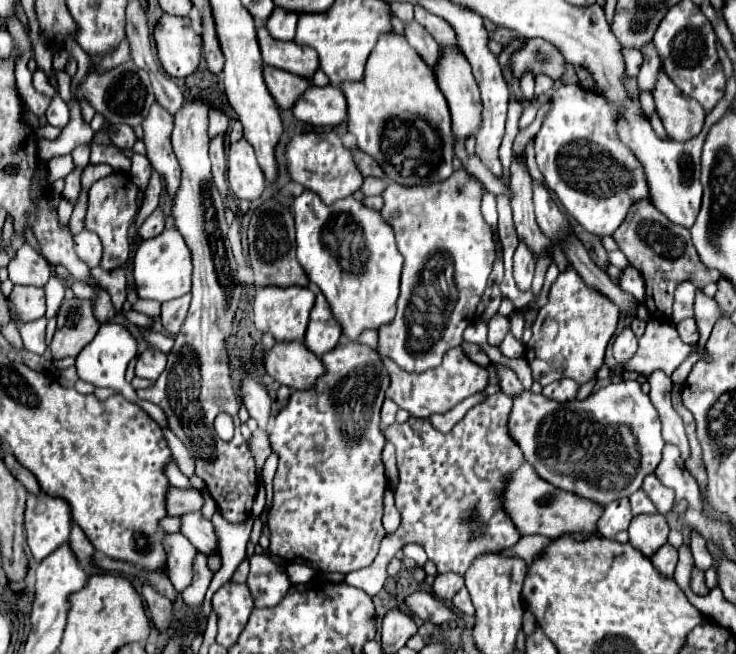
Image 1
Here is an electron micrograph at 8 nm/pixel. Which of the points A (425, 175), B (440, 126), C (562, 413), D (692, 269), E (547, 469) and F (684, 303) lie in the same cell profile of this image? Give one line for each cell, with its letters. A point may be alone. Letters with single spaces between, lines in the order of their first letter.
A B
C E
D
F

